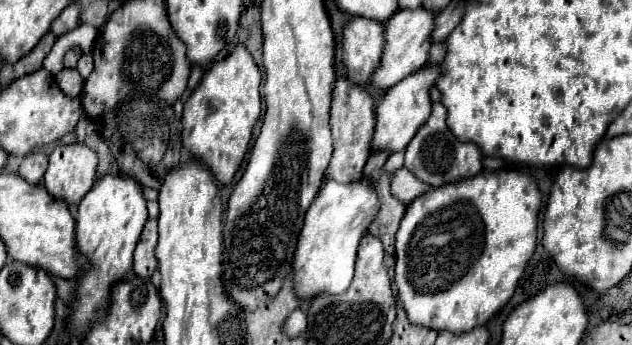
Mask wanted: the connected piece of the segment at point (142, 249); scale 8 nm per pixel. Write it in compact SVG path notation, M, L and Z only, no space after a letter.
M151 218L147 220L139 244L135 248L135 262L133 262L133 270L137 276L151 276L153 270L157 268L157 260L155 260L155 244L157 244L157 220Z

